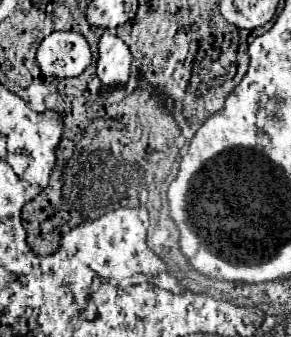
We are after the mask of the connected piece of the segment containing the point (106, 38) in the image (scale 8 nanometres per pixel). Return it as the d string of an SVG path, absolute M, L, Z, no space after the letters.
M106 31L100 37L100 57L96 75L104 85L126 85L130 73L132 53L130 47L114 33Z

